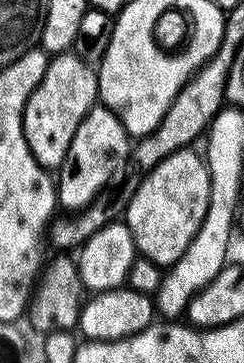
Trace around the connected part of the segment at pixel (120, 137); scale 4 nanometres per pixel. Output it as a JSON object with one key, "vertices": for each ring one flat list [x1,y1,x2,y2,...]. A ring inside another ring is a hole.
{"vertices":[[94,106,87,118,79,122,79,130,75,130,75,138,71,138,71,150,67,150,67,158,56,173,55,183,60,207,65,210,80,210,92,204,110,187,111,181,118,175,116,172,127,164,130,156,131,137,117,115,104,106]]}

